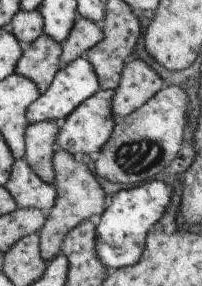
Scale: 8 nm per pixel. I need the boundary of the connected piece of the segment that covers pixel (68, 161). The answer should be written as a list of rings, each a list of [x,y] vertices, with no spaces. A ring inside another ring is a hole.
[[[61,149],[54,150],[52,155],[54,171],[54,188],[56,198],[53,207],[48,211],[44,224],[38,231],[40,242],[38,245],[40,256],[48,263],[59,254],[64,235],[71,231],[78,223],[91,217],[98,217],[103,213],[108,196],[99,186],[97,179],[80,160]]]

